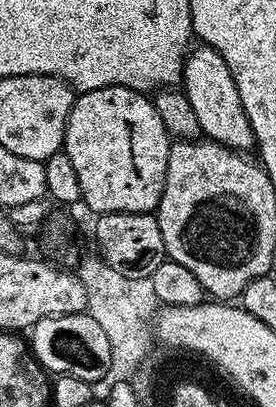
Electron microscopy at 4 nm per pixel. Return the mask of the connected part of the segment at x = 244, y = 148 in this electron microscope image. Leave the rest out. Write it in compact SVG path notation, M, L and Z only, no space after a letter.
M196 45L189 50L188 58L184 60L182 90L194 109L205 140L221 143L223 147L241 153L251 152L256 147L256 134L250 125L250 117L246 117L246 109L242 109L238 85L234 85L234 77L226 61L222 61L215 49Z

